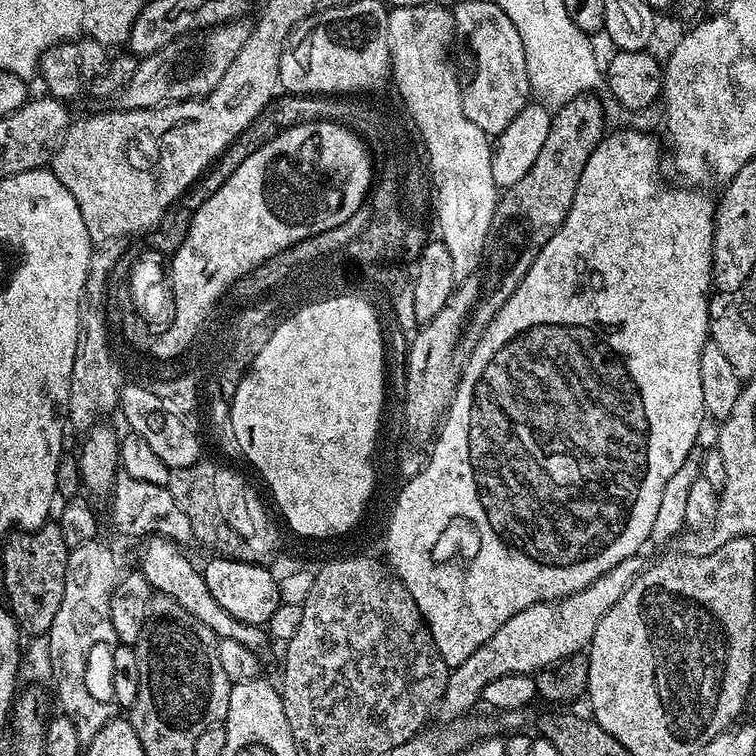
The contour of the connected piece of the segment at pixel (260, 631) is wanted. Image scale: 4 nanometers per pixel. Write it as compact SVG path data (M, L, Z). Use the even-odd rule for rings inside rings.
M162 536L151 537L145 544L148 545L140 556L138 568L144 573L146 582L150 582L150 586L159 595L174 598L174 602L178 602L182 610L190 610L190 614L194 614L202 626L210 626L210 630L220 640L242 642L242 646L253 650L260 650L264 643L269 643L270 637L261 625L238 622L238 618L226 614L226 610L214 602L214 594L210 594L210 586L206 586L203 571L199 567L195 568L184 557L185 549L181 545L173 540L165 540Z

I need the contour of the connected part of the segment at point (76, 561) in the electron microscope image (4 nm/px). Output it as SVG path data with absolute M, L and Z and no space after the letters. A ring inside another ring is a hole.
M99 539L91 540L69 551L68 565L66 566L66 590L62 594L62 606L58 606L58 614L54 614L54 622L46 634L50 646L50 662L52 663L51 683L56 684L54 700L55 703L56 700L60 703L59 711L66 718L70 718L70 722L74 722L74 730L78 730L78 742L81 746L87 746L90 742L94 742L98 730L102 730L102 726L106 726L106 722L113 719L114 716L113 705L107 699L105 699L106 701L99 700L92 693L91 686L88 685L88 655L91 654L92 648L98 647L99 644L112 646L117 643L114 622L110 622L110 598L118 579L116 556L106 545L100 543Z

